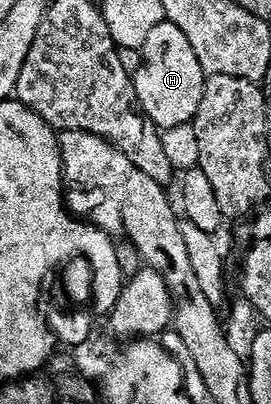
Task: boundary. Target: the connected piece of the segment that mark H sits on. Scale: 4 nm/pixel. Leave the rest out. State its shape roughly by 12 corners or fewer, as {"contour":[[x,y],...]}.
{"contour":[[168,21],[141,47],[139,105],[159,129],[192,123],[206,78]]}

